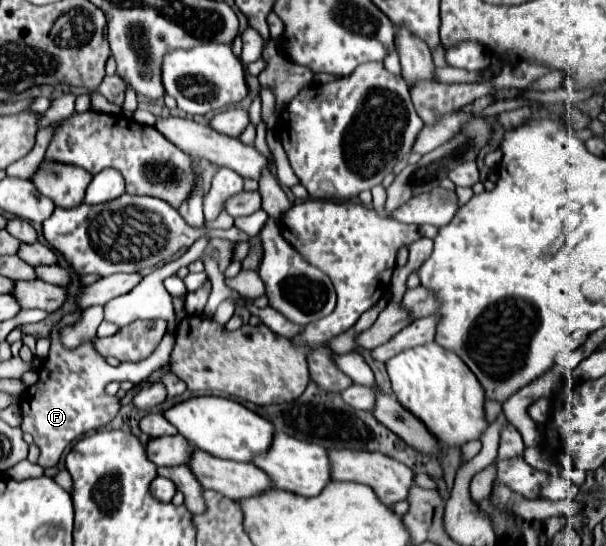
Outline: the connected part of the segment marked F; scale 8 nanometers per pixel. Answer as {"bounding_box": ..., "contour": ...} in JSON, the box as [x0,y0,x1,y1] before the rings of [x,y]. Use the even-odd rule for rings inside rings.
{"bounding_box":[21,312,173,468],"contour":[[[79,312],[69,314],[63,318],[59,326],[55,326],[51,334],[51,350],[49,356],[39,366],[39,380],[31,388],[23,392],[21,398],[21,414],[23,424],[21,430],[29,432],[39,446],[41,454],[37,464],[43,468],[57,466],[63,450],[81,434],[87,434],[89,430],[105,426],[119,410],[119,400],[115,396],[105,394],[105,386],[109,382],[123,382],[129,380],[133,384],[139,384],[143,378],[147,378],[151,372],[163,368],[169,362],[169,354],[173,350],[173,332],[165,334],[161,344],[153,350],[153,354],[141,362],[123,362],[119,366],[109,366],[101,354],[95,352],[93,344],[87,342],[75,350],[67,350],[59,342],[59,330],[67,324],[73,324],[79,318]]]}

